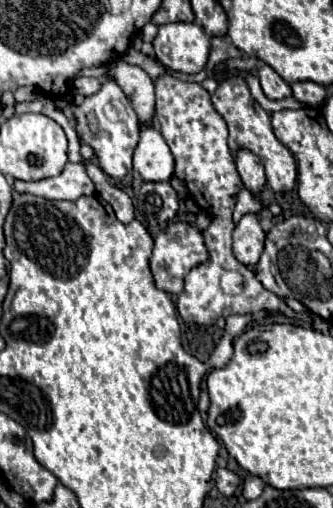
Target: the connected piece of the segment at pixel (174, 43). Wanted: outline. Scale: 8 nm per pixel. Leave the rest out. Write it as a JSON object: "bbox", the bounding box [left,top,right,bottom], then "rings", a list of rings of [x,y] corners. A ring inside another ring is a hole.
{"bbox":[153,22,211,74],"rings":[[[173,22],[159,26],[153,46],[163,66],[183,74],[197,74],[207,64],[211,38],[195,22]]]}

